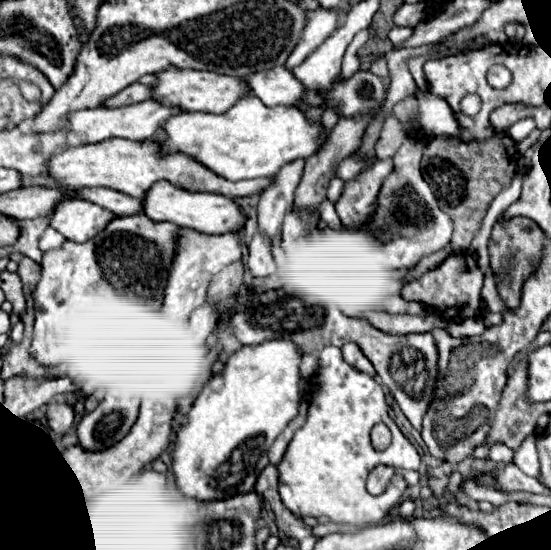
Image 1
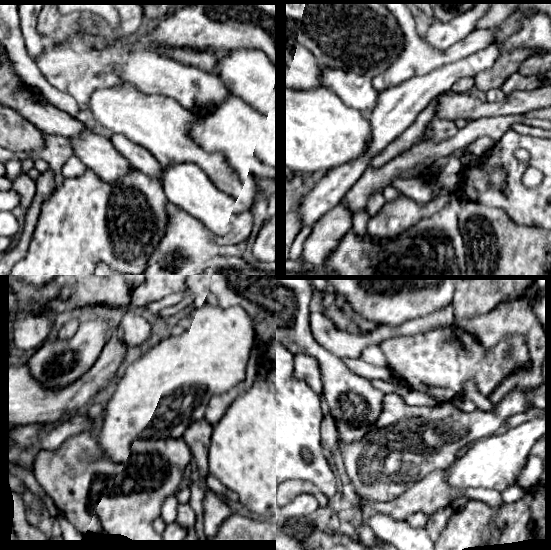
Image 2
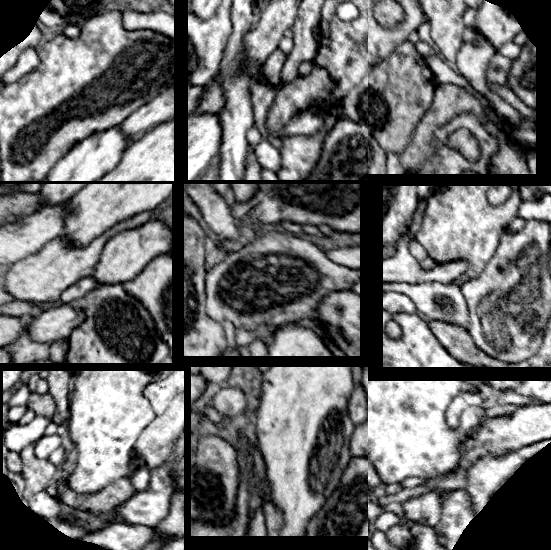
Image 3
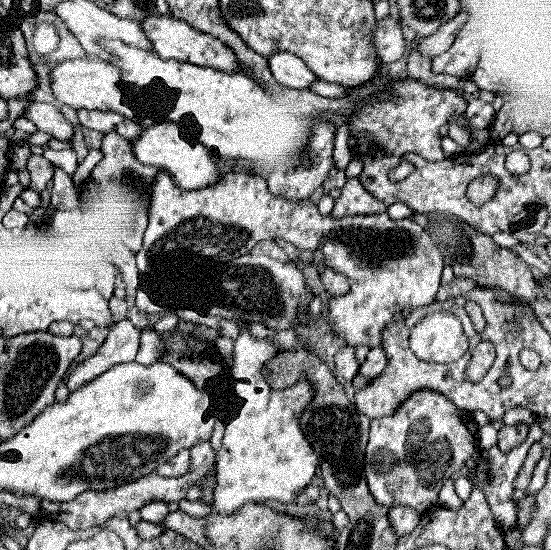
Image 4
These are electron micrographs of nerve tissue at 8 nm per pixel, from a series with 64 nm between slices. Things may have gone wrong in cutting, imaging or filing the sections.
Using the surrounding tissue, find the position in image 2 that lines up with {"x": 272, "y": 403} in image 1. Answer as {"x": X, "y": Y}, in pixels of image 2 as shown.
{"x": 226, "y": 360}

